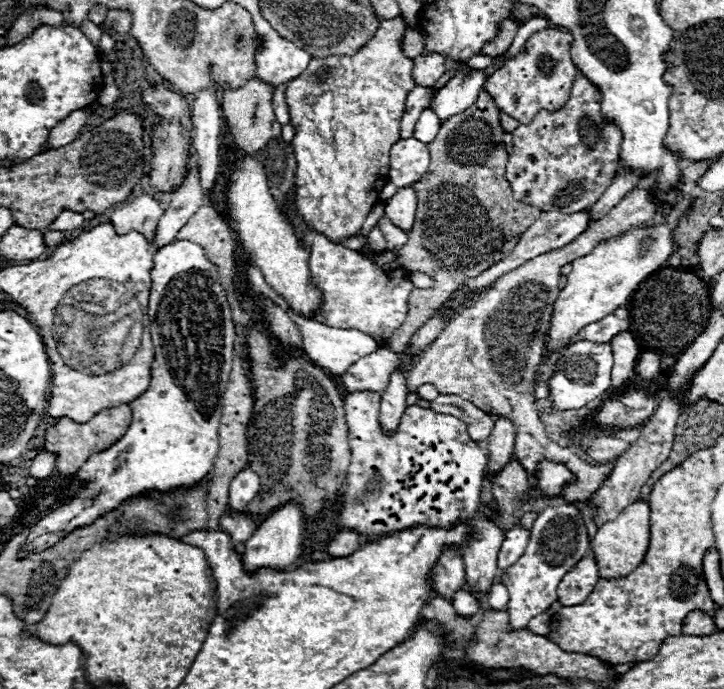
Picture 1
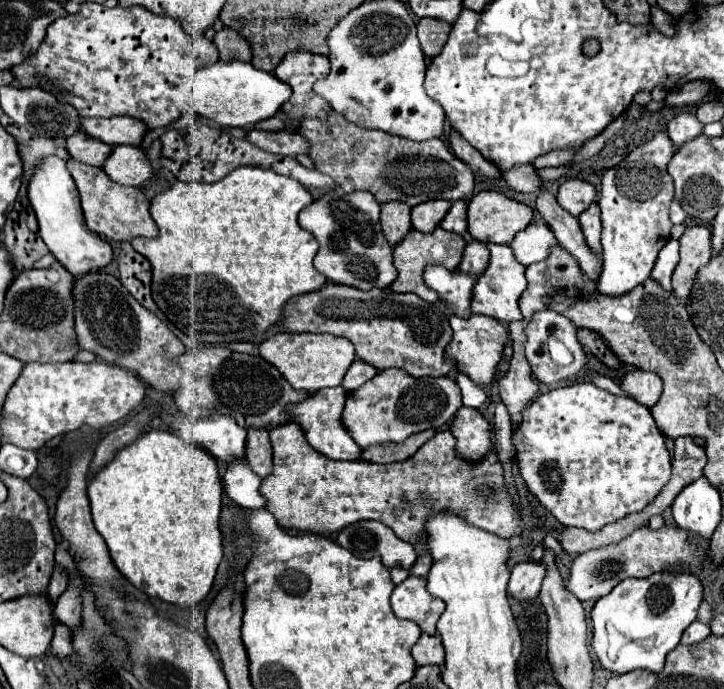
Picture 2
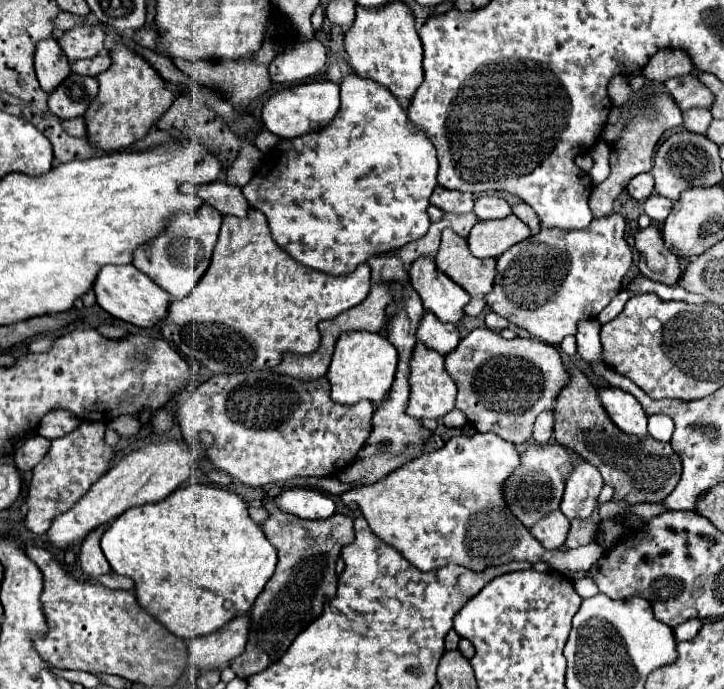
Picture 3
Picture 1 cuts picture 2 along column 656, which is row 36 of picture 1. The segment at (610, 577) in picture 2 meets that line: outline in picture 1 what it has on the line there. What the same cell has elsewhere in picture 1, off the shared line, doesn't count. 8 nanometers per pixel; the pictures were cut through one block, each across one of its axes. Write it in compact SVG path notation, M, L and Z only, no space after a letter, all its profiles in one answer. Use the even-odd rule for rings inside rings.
M546 28L534 32L524 50L514 58L506 60L496 72L492 72L484 84L484 90L494 98L496 106L518 118L518 122L532 122L538 110L558 110L568 98L572 90L572 82L578 76L578 68L570 58L572 34L560 28Z

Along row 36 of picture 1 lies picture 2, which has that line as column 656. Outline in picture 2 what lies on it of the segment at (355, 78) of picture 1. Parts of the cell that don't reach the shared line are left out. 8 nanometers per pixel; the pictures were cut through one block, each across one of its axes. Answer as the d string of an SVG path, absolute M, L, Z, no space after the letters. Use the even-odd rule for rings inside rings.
M630 370L620 380L620 386L626 394L630 394L634 400L642 402L644 406L652 408L660 394L662 394L662 380L656 372L646 370Z

